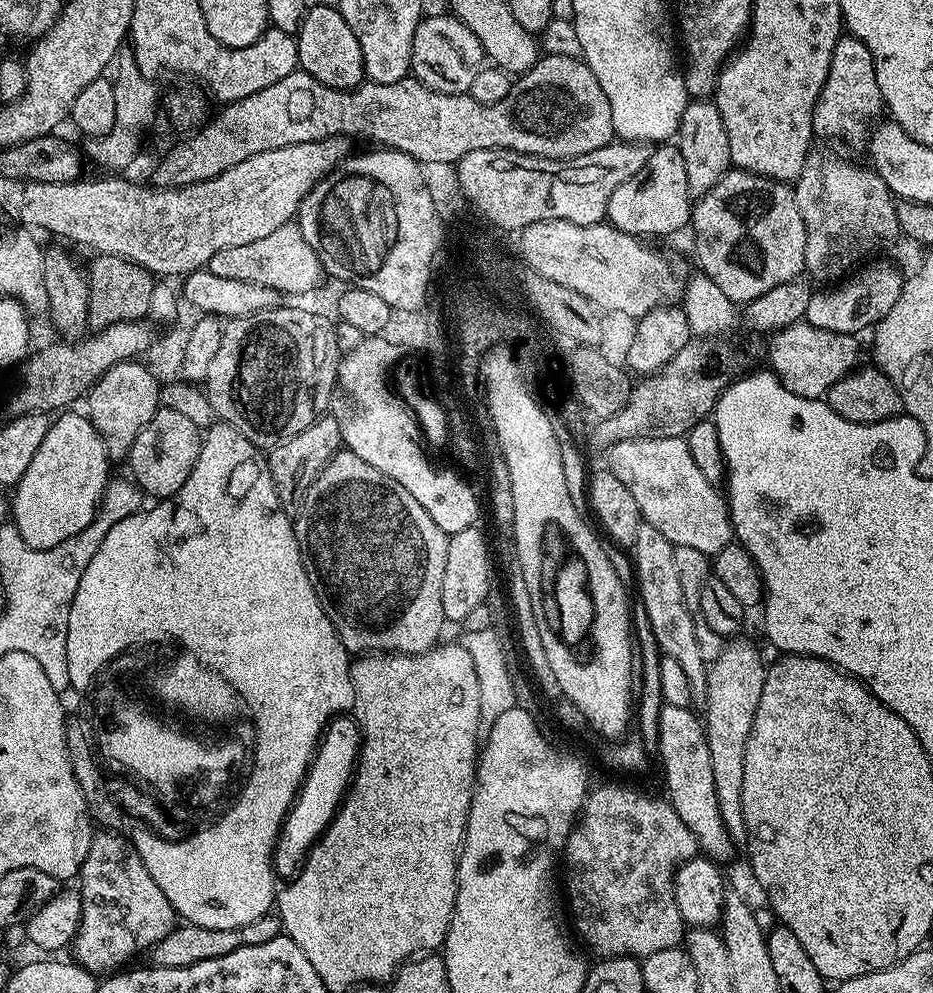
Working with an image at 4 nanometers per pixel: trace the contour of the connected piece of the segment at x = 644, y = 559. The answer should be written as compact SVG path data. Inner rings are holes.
M641 523L632 545L634 568L640 590L640 604L645 608L650 634L663 655L677 659L690 682L693 701L703 701L708 685L708 662L702 658L700 644L694 631L693 613L685 604L680 567L677 566L675 545L654 526Z

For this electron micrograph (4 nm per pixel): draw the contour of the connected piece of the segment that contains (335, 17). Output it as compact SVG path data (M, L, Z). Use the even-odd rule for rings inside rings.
M314 3L303 14L299 31L295 33L298 46L299 71L310 74L318 82L331 88L357 88L365 83L362 46L354 38L354 30L346 26L339 7Z

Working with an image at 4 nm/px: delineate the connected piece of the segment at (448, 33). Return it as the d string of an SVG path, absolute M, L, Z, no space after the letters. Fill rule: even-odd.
M451 14L425 15L420 21L418 30L414 30L411 75L428 88L446 94L458 94L459 92L468 94L472 81L478 77L485 64L484 47L482 42L478 42L474 30L470 30L470 26L466 26Z

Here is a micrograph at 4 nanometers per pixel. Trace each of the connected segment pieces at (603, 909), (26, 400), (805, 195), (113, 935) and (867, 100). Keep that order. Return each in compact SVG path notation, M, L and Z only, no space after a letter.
M604 784L601 788L593 787L584 801L584 807L580 809L580 815L572 833L569 834L568 840L563 846L562 868L564 864L564 884L568 887L568 908L572 911L572 920L576 923L577 934L597 952L597 957L643 958L650 954L658 954L658 950L670 950L677 947L685 939L686 925L682 914L678 914L678 902L676 901L676 869L688 860L697 859L698 849L694 834L690 834L690 826L686 826L686 822L682 822L682 818L678 818L671 799L661 796L651 796L648 792L627 788L624 784Z
M144 320L120 322L100 332L92 332L75 342L48 344L31 353L19 369L20 381L8 400L9 417L25 416L31 412L56 414L67 409L76 399L87 397L88 392L115 364L136 360L147 353L154 341L151 323Z
M809 158L799 180L795 181L794 191L806 226L804 266L813 281L839 281L847 268L855 269L868 258L863 256L894 243L896 236L901 235L897 201L871 167L863 168L852 160Z
M116 830L97 831L78 877L80 925L70 952L76 955L75 963L93 974L112 974L123 969L132 962L127 960L139 952L147 953L174 927L174 913L166 894L158 890L158 882L146 870L136 845L127 835L120 835L124 834Z
M841 35L834 46L834 58L830 58L830 74L822 86L812 115L813 133L817 137L853 136L854 139L860 140L864 136L865 139L870 125L879 121L880 112L884 111L884 99L876 81L874 58L870 50L866 50L866 46L857 36Z

